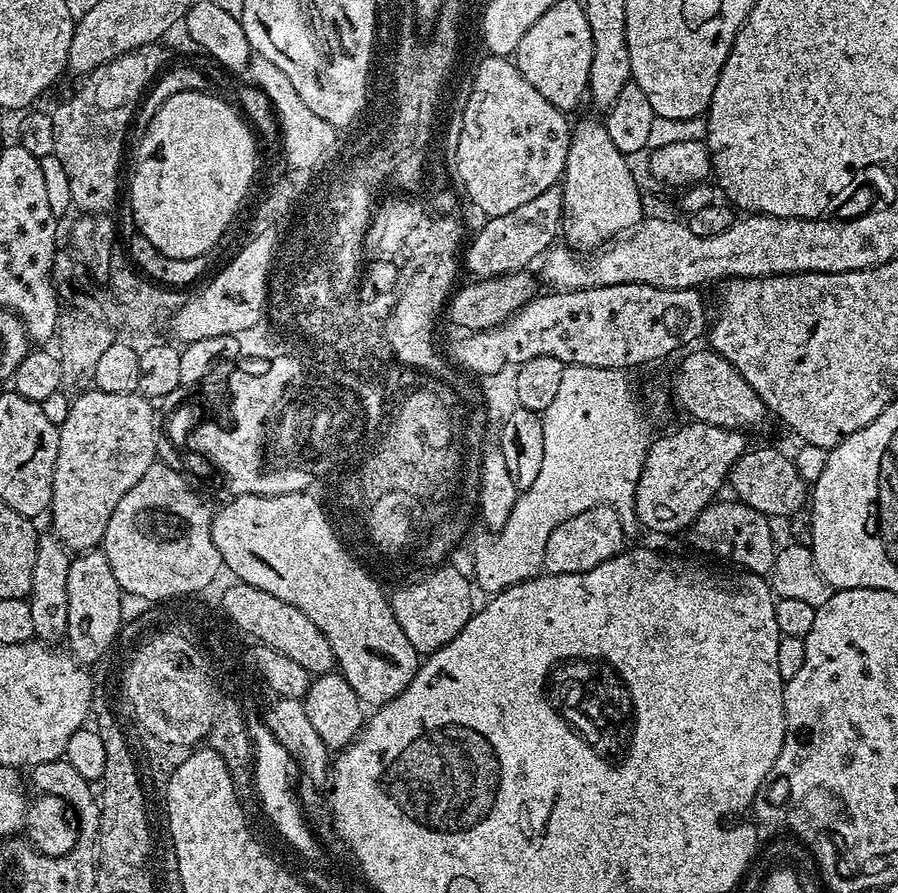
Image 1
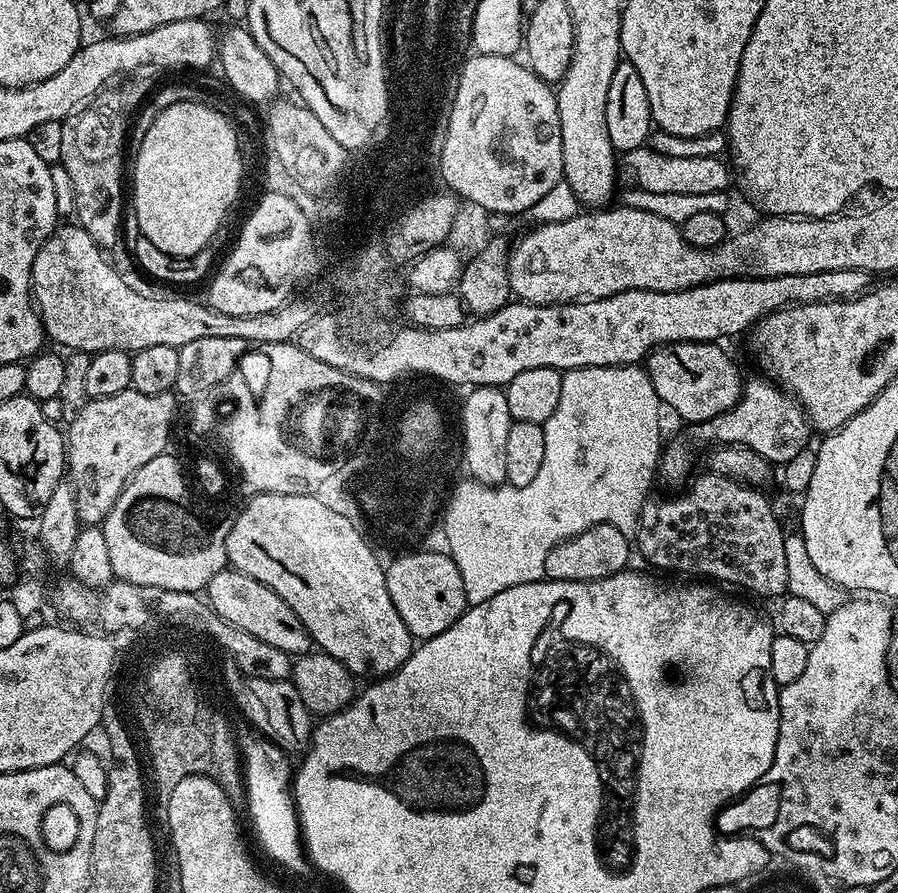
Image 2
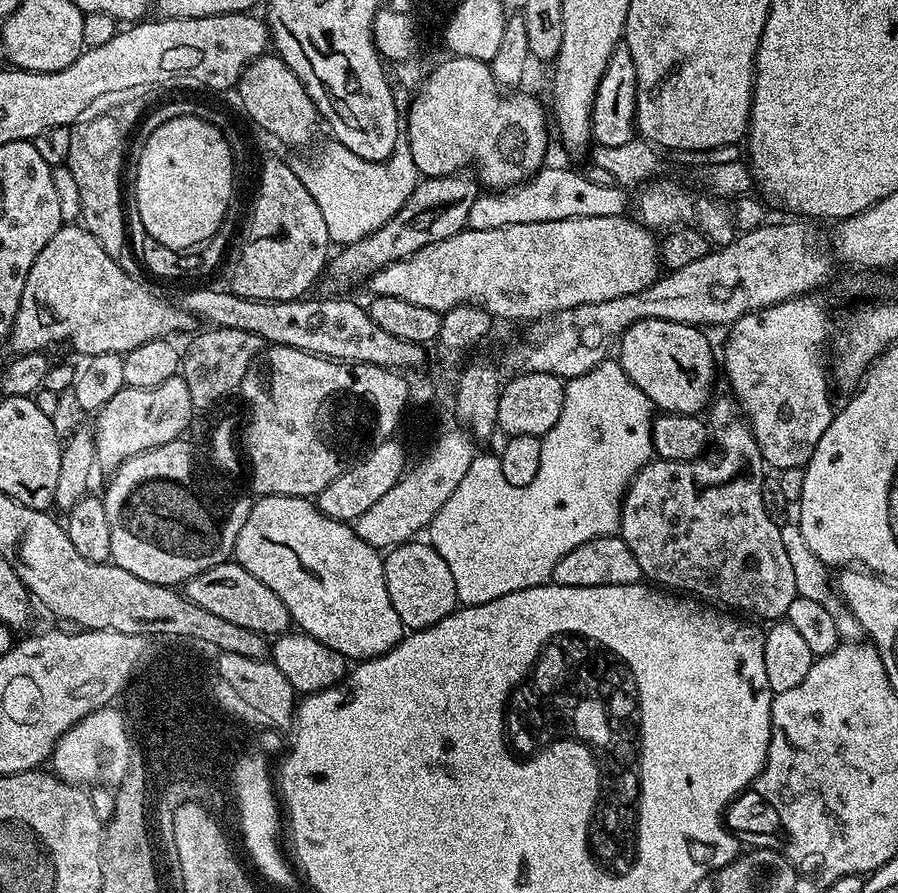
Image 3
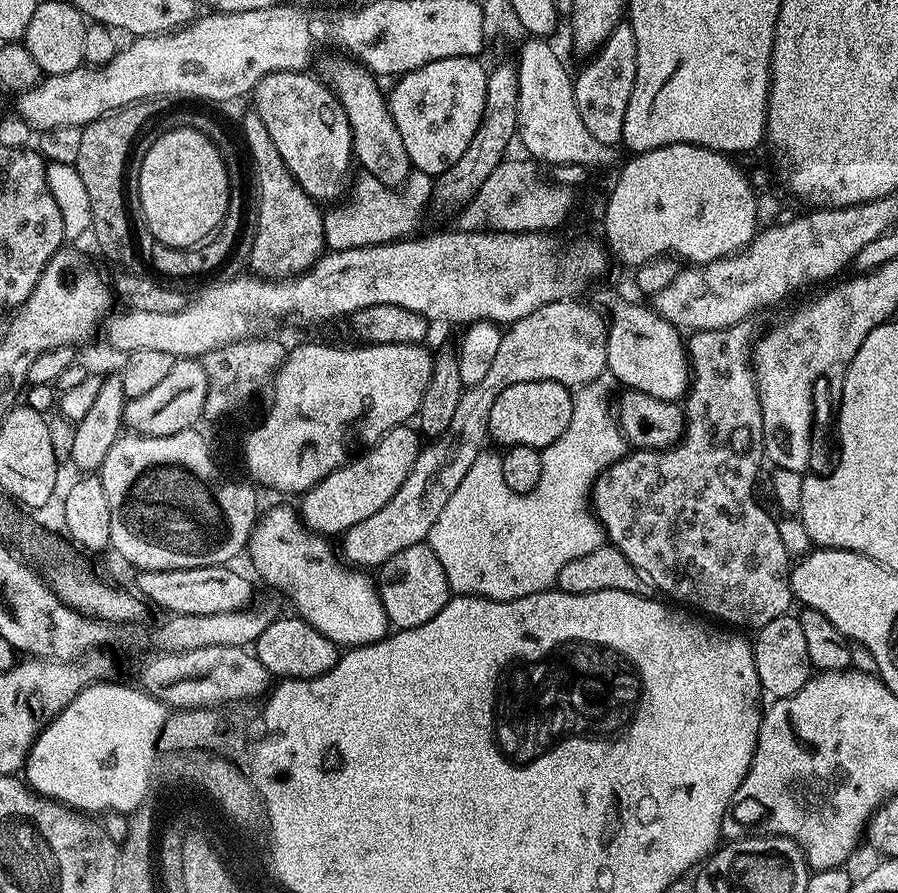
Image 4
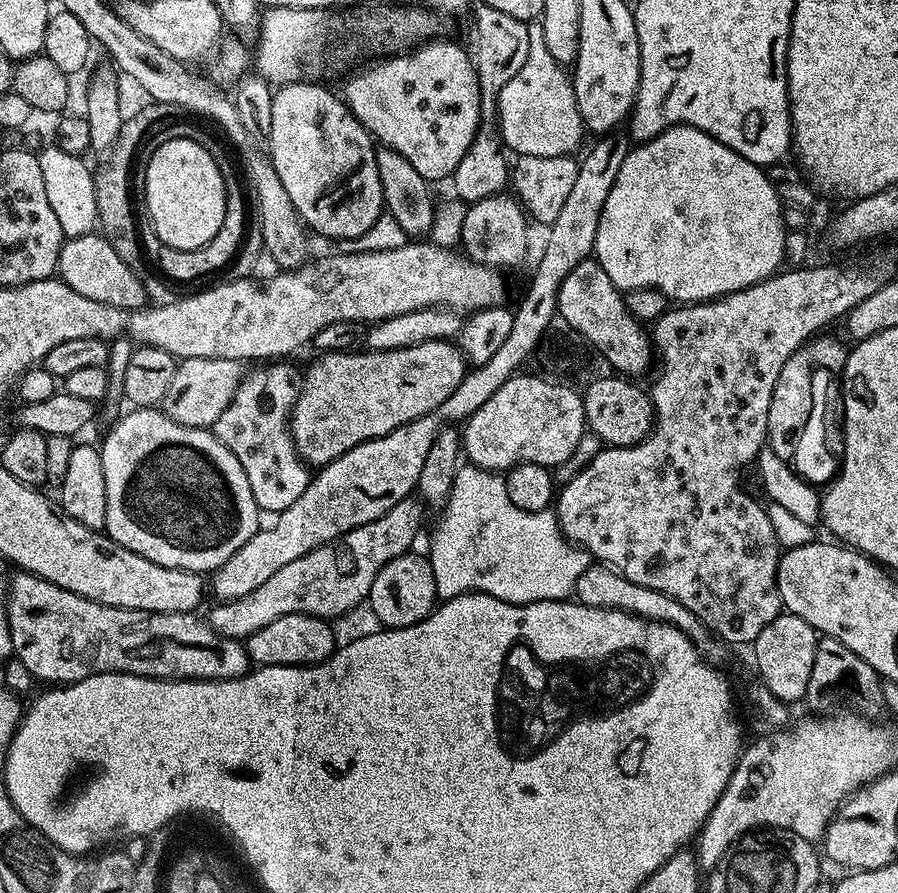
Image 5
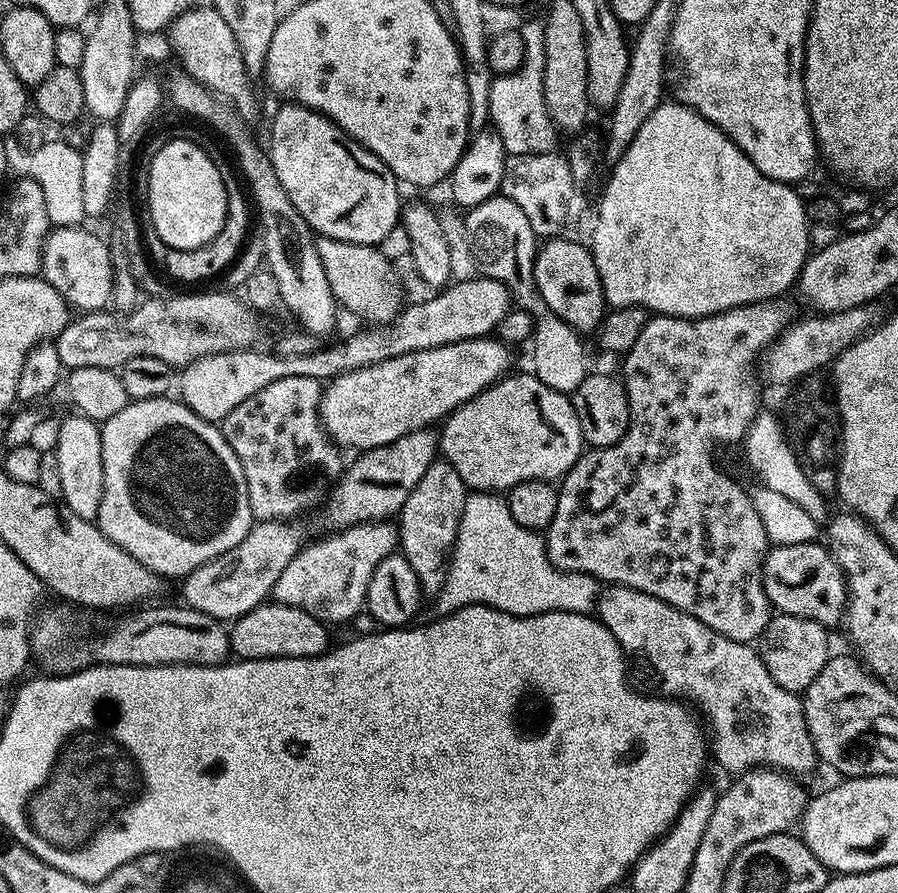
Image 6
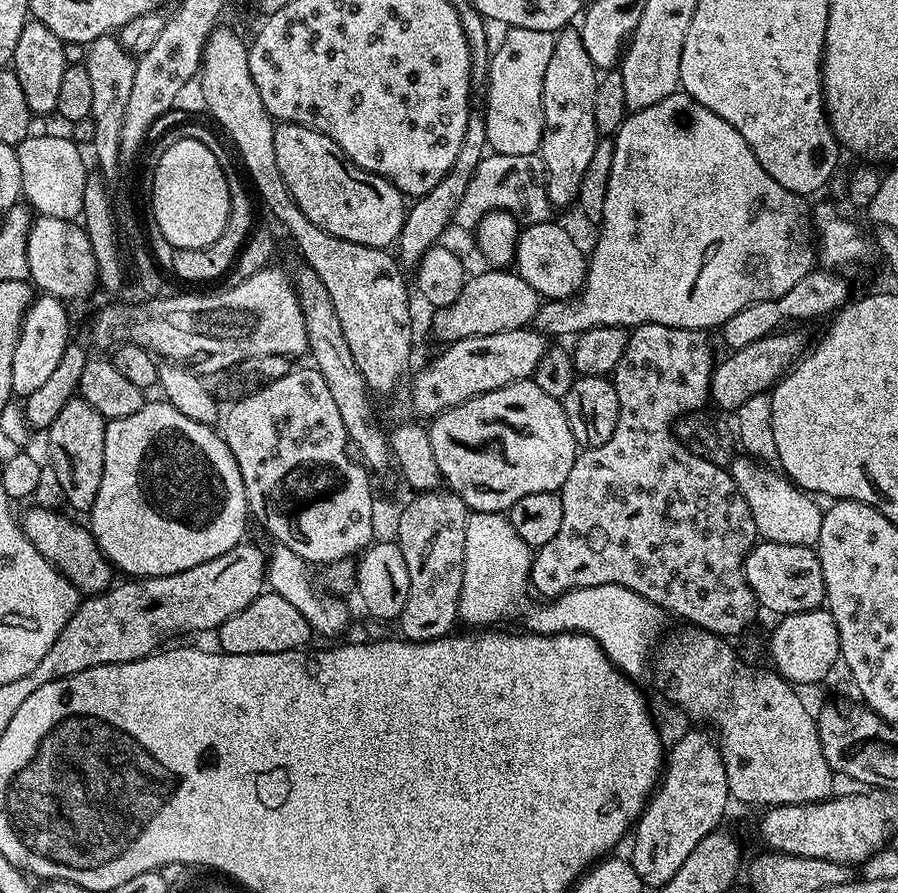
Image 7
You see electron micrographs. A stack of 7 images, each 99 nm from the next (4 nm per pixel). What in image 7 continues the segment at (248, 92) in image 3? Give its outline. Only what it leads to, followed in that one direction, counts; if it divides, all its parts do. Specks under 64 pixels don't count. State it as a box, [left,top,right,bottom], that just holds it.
[274,124,406,249]

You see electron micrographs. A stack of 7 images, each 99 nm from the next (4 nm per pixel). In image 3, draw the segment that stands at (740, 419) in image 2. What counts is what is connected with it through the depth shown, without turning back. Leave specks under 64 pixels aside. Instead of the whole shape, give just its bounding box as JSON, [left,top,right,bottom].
[722,295,834,470]

